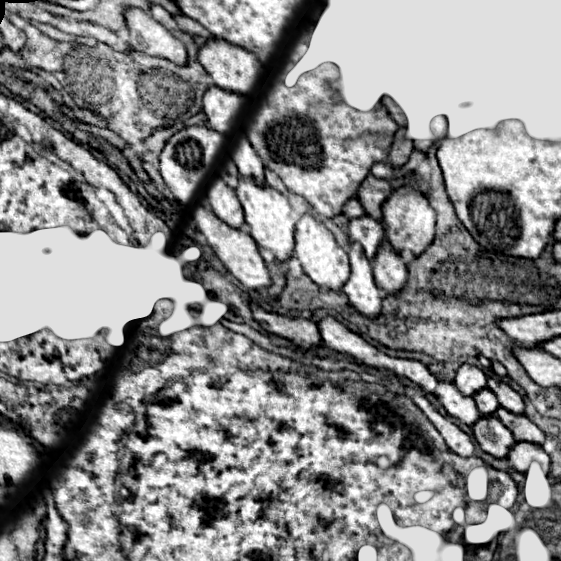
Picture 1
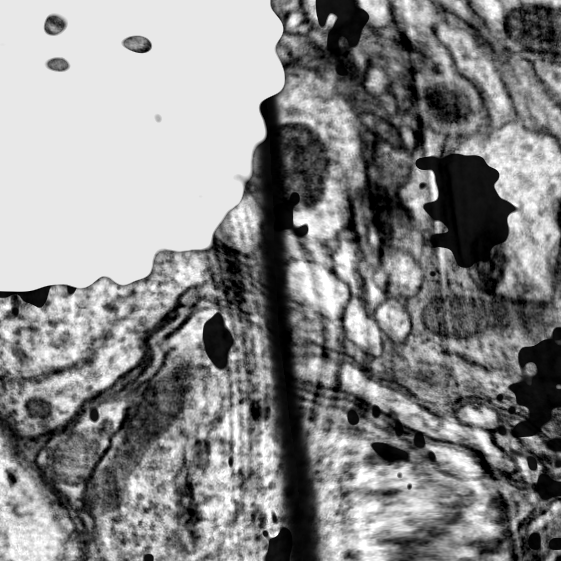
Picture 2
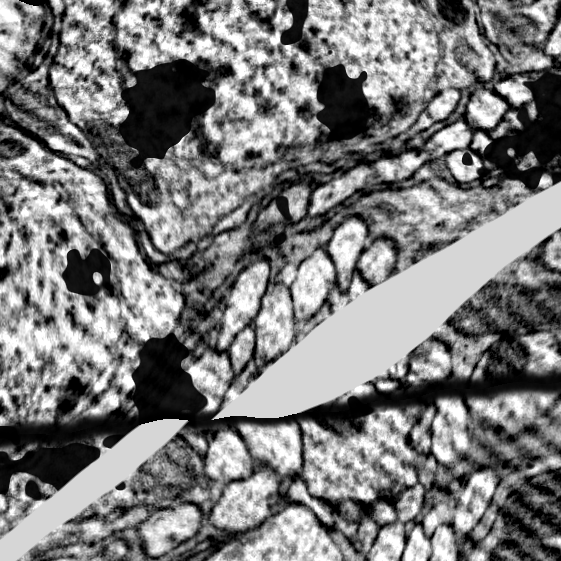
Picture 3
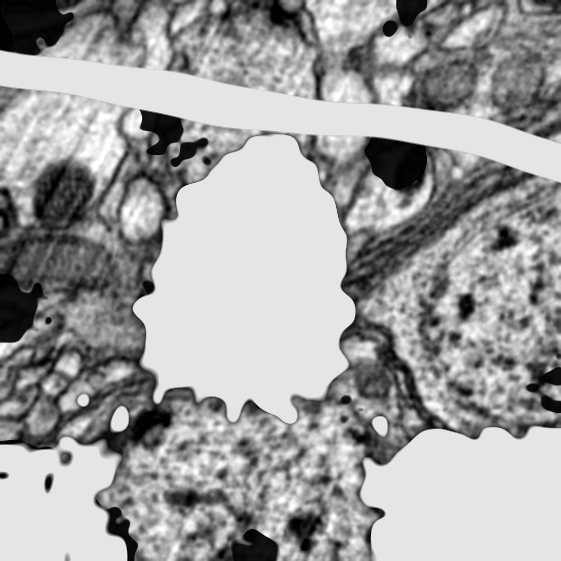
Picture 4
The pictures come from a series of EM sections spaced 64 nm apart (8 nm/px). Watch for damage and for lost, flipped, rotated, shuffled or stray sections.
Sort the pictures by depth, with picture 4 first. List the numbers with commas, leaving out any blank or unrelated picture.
4, 1, 3, 2

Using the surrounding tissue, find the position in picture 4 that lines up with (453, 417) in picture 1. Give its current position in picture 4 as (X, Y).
(77, 414)

